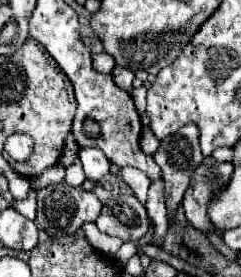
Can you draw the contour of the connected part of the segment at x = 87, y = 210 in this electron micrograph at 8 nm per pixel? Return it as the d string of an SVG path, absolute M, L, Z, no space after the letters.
M66 182L40 188L36 192L36 200L38 200L36 226L42 228L50 238L74 236L82 228L82 224L96 222L96 218L98 218L98 214L102 210L102 204L100 204L100 200L96 198L94 192L86 192L82 188L72 188Z

